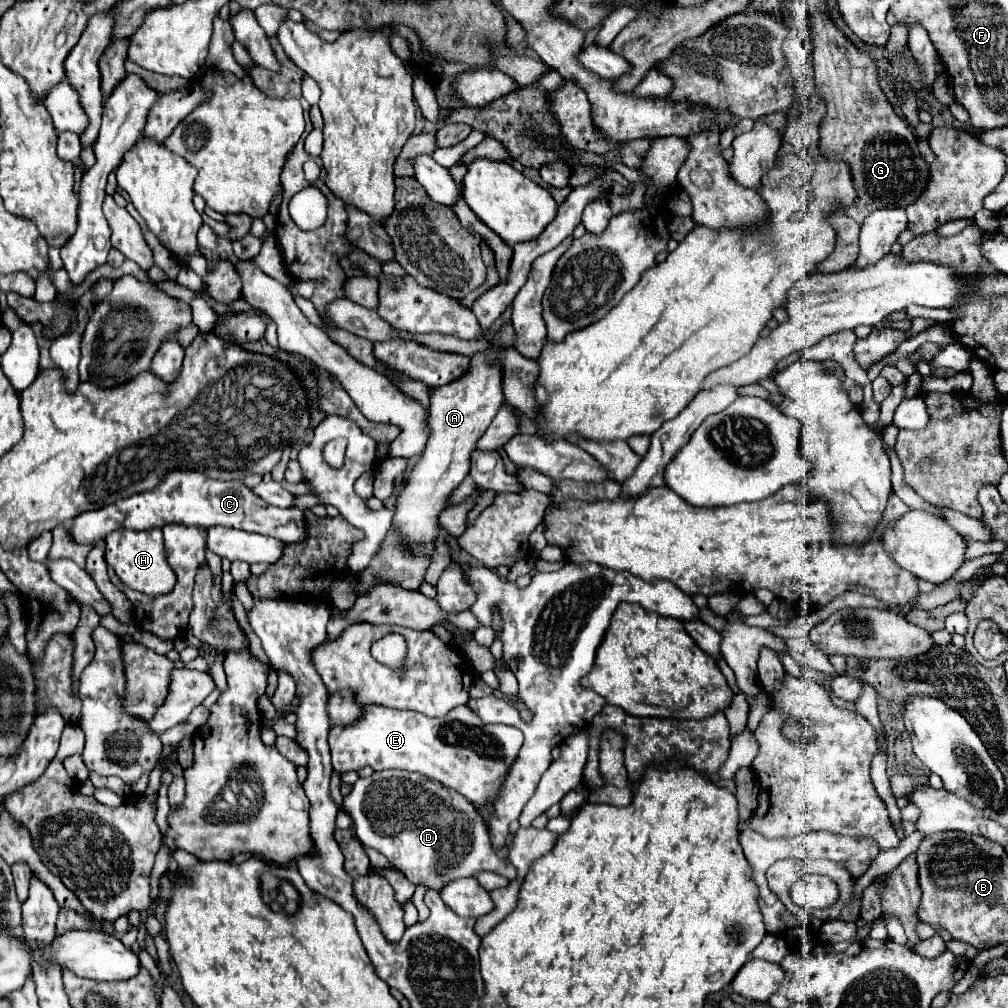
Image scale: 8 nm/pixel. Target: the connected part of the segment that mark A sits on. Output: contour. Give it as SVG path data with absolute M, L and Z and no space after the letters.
M477 354L471 362L471 370L457 378L455 382L447 386L439 386L431 390L431 408L429 408L429 440L427 446L421 454L421 460L415 464L415 468L405 476L403 488L397 496L395 504L395 526L399 526L399 534L403 538L413 540L413 542L433 542L439 536L441 524L439 524L439 514L449 506L449 498L453 490L463 482L463 478L469 474L471 466L471 454L477 450L479 438L485 434L487 426L495 418L497 410L505 402L503 390L501 390L501 374L497 366L489 366L483 360L483 354Z

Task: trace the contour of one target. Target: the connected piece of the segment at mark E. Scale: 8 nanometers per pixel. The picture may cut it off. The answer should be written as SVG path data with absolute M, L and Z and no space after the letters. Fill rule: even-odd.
M373 704L363 708L363 718L355 722L355 726L331 728L329 734L333 768L337 772L359 770L363 766L371 766L373 770L413 770L431 780L441 782L447 788L453 788L477 806L487 806L497 800L501 786L507 778L507 770L511 768L511 762L515 762L521 744L523 734L517 728L503 724L485 724L469 706L457 706L443 718L427 718L425 714L415 714L411 710L393 710Z

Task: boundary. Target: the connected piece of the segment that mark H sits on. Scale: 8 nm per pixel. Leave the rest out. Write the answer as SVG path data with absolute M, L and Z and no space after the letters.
M115 530L107 534L105 538L105 560L109 566L115 568L119 580L129 586L131 590L149 594L149 596L161 596L169 594L175 586L175 572L171 570L167 558L165 558L165 546L163 546L163 532L161 530Z

